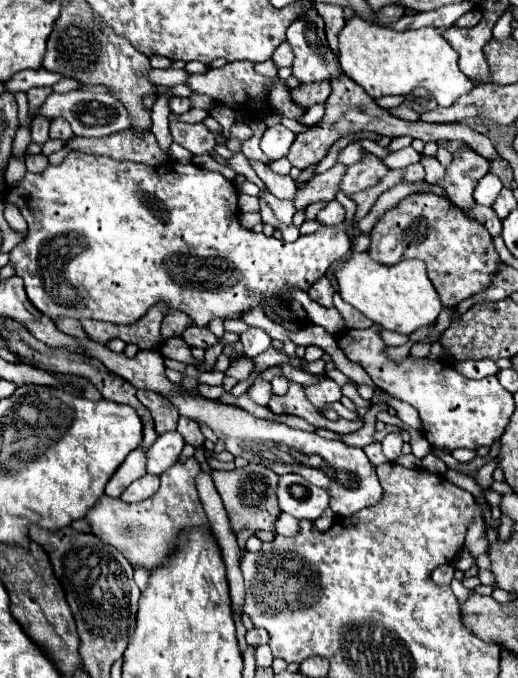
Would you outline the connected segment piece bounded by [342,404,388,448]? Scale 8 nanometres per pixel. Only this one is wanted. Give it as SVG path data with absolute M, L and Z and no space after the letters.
M373 404L370 410L364 414L364 426L362 426L360 430L352 432L352 434L344 434L344 436L342 436L342 442L346 442L348 446L358 446L358 448L364 448L364 446L376 442L376 440L374 440L374 434L376 434L376 428L374 428L376 415L380 411L387 410L388 406L385 404Z

